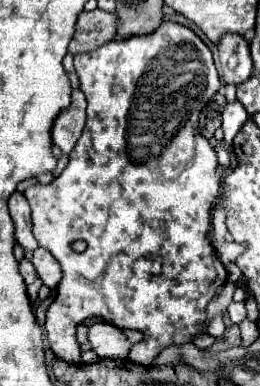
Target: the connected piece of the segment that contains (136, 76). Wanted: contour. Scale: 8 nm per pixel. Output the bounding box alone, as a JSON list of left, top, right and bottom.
[24,22,228,366]

